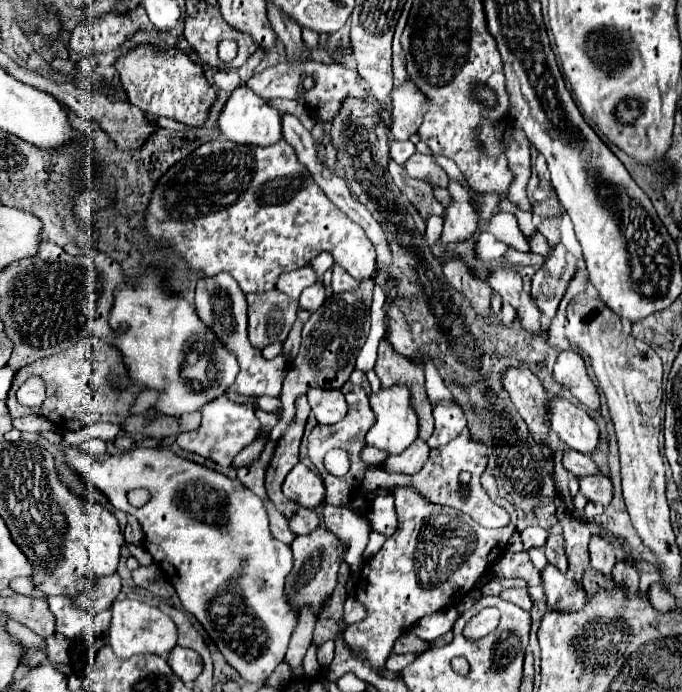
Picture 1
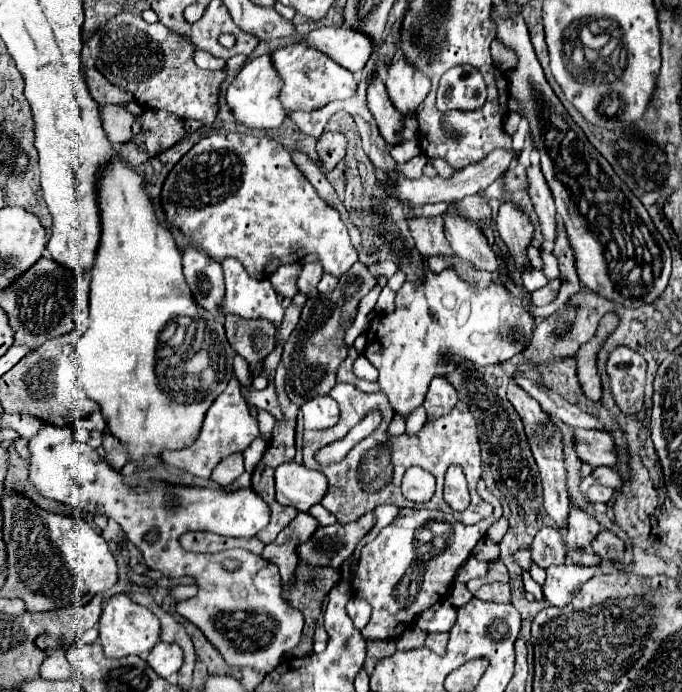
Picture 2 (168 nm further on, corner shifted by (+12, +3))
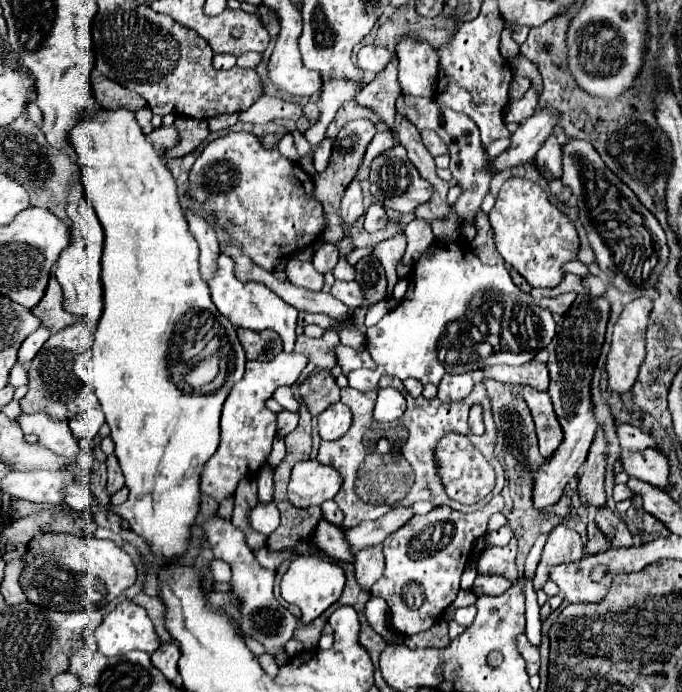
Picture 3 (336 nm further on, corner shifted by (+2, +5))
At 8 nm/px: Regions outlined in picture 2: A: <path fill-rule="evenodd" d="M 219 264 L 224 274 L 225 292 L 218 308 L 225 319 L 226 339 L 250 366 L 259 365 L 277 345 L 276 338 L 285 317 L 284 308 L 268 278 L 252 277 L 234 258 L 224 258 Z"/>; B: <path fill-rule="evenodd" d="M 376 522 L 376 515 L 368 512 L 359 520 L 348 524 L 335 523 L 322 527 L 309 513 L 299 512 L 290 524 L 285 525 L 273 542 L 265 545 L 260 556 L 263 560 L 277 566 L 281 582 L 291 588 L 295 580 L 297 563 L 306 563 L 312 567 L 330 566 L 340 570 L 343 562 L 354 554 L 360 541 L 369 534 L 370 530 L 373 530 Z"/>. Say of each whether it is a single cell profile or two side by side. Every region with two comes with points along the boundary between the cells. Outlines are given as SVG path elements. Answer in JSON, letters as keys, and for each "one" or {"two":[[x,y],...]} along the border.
{"A":{"two":[[224,318],[232,314],[246,320],[266,320],[275,331],[276,337]]},"B":{"two":[[319,527],[296,549],[299,562]]}}

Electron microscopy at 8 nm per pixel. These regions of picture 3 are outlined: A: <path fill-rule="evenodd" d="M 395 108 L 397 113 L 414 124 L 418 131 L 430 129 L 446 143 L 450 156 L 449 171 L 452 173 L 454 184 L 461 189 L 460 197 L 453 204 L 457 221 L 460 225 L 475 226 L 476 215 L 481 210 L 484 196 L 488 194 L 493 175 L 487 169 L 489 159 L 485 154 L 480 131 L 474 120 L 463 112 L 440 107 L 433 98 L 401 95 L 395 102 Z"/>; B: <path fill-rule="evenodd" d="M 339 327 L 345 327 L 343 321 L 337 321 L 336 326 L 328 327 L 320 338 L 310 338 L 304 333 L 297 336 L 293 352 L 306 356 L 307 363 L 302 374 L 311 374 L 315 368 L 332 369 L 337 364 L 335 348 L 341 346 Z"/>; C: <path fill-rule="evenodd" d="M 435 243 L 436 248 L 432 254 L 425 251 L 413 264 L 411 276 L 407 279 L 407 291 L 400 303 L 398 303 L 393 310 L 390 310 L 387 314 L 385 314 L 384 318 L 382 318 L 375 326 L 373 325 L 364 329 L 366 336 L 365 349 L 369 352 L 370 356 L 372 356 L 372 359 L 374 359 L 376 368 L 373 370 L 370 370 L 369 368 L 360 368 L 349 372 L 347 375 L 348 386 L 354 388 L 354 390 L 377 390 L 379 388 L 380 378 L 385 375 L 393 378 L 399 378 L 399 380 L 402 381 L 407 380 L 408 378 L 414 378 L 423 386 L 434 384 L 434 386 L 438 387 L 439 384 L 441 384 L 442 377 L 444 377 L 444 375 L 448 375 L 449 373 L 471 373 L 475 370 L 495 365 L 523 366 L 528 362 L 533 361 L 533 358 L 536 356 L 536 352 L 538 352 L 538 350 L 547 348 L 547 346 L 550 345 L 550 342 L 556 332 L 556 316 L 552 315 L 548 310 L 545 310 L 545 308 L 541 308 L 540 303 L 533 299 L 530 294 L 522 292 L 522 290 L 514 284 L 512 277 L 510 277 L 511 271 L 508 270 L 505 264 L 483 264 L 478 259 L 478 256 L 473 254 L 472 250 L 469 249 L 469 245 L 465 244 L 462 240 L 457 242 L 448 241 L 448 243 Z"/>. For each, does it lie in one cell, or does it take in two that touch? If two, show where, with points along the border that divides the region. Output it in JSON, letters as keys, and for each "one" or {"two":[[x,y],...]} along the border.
{"A":"one","B":"one","C":"one"}

